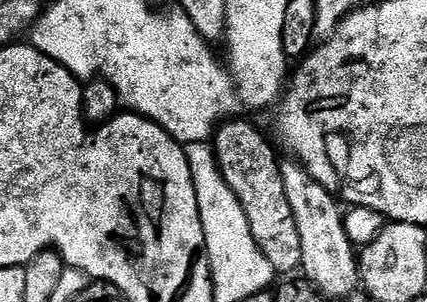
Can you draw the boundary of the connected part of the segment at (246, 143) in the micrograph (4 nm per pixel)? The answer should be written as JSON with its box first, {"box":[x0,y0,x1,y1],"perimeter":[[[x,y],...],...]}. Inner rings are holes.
{"box":[212,120,302,276],"perimeter":[[[227,120],[218,127],[212,145],[218,157],[218,167],[236,200],[240,200],[240,208],[244,208],[244,216],[248,216],[248,228],[252,228],[252,240],[264,252],[264,260],[272,264],[275,275],[290,276],[302,269],[302,253],[300,252],[300,228],[296,228],[296,216],[292,216],[292,207],[288,204],[288,196],[284,192],[284,176],[282,162],[274,155],[270,142],[250,122],[243,120]]]}

